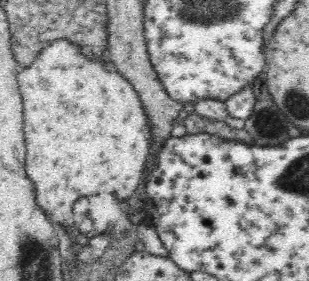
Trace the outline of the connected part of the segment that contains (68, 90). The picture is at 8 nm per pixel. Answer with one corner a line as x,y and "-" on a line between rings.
59,38
51,41
40,53
37,58
25,67
18,68
16,80
22,97
23,106
23,123
26,139
26,170
27,175
36,187
36,197
39,206
46,211
49,219
57,225
59,221
65,223
62,225
67,232
75,230
78,219
73,214
73,205
81,199
81,197
95,196
100,193
109,193
116,196
119,201
126,201
135,195
140,187
140,182
145,178
144,174
147,170
147,159
151,158
151,149
153,149
154,131
151,128
149,116
147,116
146,107
143,106
143,100
139,96
139,92
133,87
131,80
127,81
123,74
119,73
113,63
107,65
103,61
97,59
87,59
83,55
82,45
75,43
75,40
69,38

